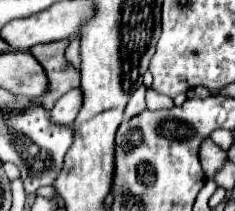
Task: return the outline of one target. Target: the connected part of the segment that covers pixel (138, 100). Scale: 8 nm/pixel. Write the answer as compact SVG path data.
M140 86L140 88L138 88L134 94L132 94L132 98L130 98L128 106L126 106L126 114L124 114L124 118L126 118L126 120L130 120L132 116L138 116L138 112L146 110L144 92L146 92L146 88L144 88L144 86Z

